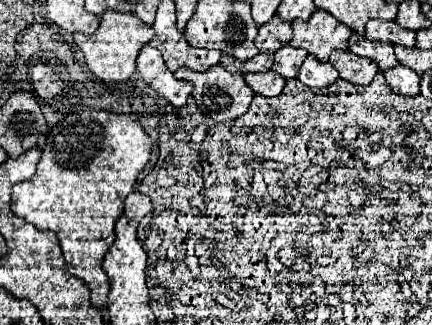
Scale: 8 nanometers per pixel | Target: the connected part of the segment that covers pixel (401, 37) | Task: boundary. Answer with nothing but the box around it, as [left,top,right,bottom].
[366,19,416,47]

